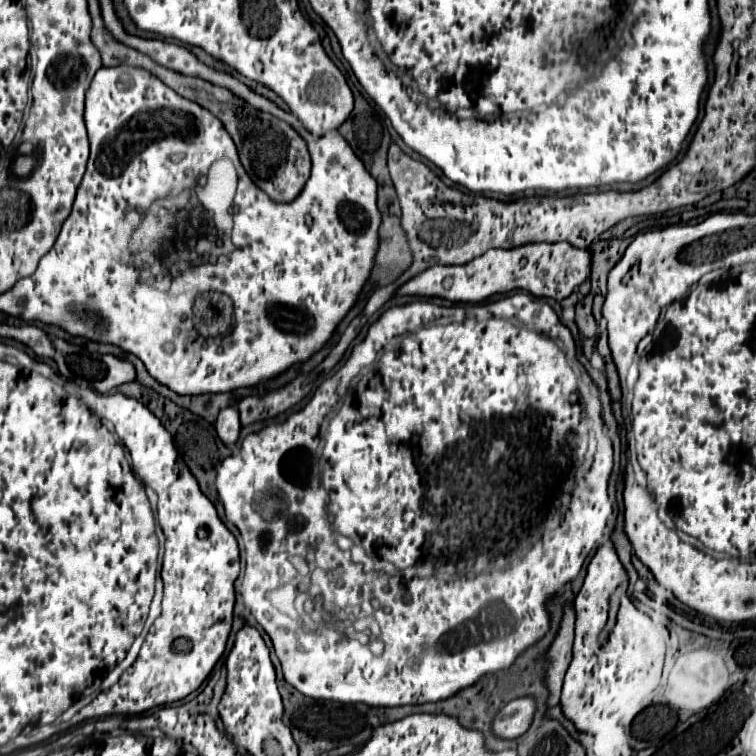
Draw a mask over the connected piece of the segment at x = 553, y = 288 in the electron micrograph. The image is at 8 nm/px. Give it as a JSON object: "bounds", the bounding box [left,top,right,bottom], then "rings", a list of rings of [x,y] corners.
{"bounds":[398,242,592,302],"rings":[[[528,242],[524,246],[518,246],[516,250],[500,250],[492,248],[480,258],[474,258],[472,262],[466,262],[464,266],[430,266],[430,270],[424,270],[410,278],[406,284],[398,288],[398,294],[410,294],[410,296],[440,296],[450,302],[484,302],[484,298],[490,298],[492,294],[500,292],[510,292],[514,288],[522,288],[532,292],[534,296],[542,298],[554,298],[554,300],[564,300],[566,296],[572,294],[572,288],[580,286],[582,282],[588,280],[592,272],[592,252],[590,250],[580,250],[574,246],[568,246],[568,242]]]}

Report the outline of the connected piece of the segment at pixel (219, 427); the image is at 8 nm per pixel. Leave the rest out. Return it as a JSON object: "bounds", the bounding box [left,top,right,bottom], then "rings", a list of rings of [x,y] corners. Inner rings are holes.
{"bounds":[216,406,240,444],"rings":[[[226,406],[218,412],[216,416],[216,432],[222,438],[222,442],[230,444],[236,442],[238,432],[240,432],[240,418],[238,418],[238,410],[232,406]]]}

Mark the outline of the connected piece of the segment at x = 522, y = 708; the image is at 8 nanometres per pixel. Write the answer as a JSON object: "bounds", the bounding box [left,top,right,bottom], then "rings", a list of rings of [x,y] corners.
{"bounds":[494,696,536,738],"rings":[[[522,696],[510,700],[494,718],[494,732],[502,738],[518,738],[522,736],[536,712],[536,700],[532,696]]]}

